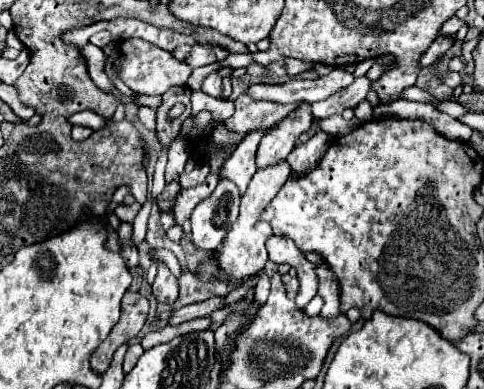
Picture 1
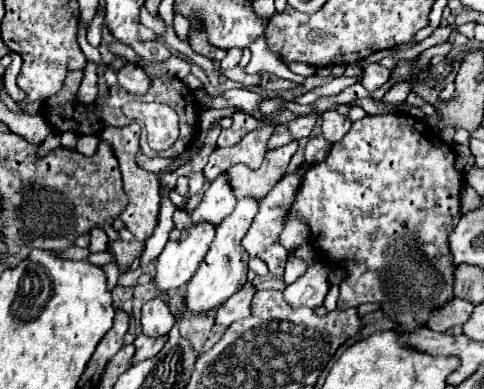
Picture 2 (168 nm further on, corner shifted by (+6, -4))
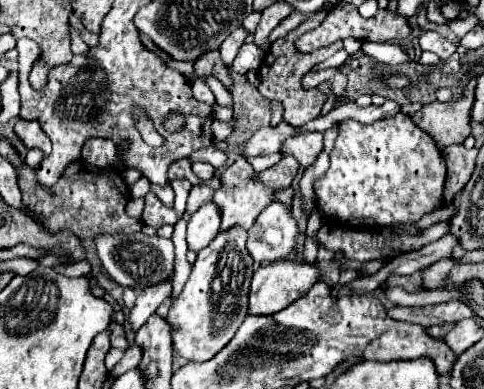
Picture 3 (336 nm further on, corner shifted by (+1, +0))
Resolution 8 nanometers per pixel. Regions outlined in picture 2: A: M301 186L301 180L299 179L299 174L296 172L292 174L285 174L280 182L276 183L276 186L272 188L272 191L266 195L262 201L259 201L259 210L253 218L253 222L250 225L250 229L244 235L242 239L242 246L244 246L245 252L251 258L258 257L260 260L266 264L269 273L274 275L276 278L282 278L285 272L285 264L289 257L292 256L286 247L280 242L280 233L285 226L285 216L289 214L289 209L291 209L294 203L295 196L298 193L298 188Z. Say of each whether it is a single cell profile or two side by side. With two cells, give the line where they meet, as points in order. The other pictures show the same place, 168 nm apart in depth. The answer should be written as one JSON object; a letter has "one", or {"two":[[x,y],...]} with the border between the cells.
{"A":"one"}

